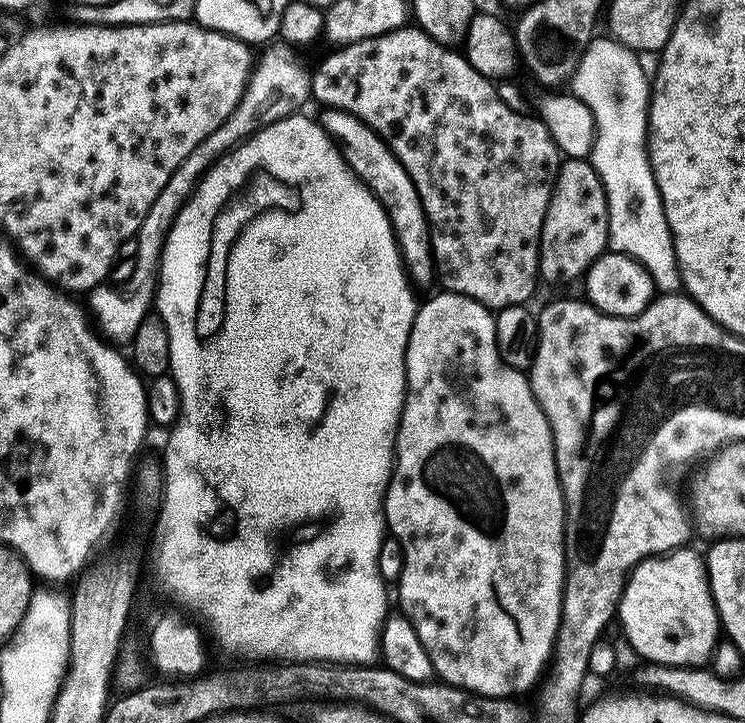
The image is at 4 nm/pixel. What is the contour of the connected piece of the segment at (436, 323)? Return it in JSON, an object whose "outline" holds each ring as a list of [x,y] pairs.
{"outline":[[[447,290],[437,293],[437,296],[430,297],[425,304],[423,301],[417,307],[408,335],[408,349],[404,355],[404,409],[400,411],[400,425],[396,431],[392,479],[384,491],[384,523],[387,531],[402,546],[404,555],[402,574],[398,581],[399,611],[414,626],[430,658],[433,673],[443,683],[463,688],[465,692],[477,696],[516,698],[519,697],[519,692],[528,692],[536,683],[541,683],[554,656],[556,635],[564,607],[564,495],[556,473],[556,451],[552,445],[548,419],[544,417],[544,411],[532,393],[529,377],[521,369],[510,367],[500,357],[496,345],[495,315],[469,296],[460,296]]]}

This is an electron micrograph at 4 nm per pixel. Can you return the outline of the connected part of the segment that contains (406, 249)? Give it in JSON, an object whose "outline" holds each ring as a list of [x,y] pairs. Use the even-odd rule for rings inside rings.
{"outline":[[[344,106],[326,109],[321,116],[318,116],[318,123],[324,127],[328,137],[336,143],[336,147],[344,155],[344,160],[354,175],[368,185],[388,213],[388,221],[392,223],[392,233],[396,236],[396,245],[400,248],[400,255],[411,279],[417,285],[433,283],[434,265],[432,244],[429,243],[428,220],[424,217],[418,190],[400,159],[392,153],[392,147],[365,120],[359,120]]]}

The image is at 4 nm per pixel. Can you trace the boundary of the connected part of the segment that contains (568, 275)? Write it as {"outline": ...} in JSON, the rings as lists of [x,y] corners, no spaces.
{"outline":[[[565,159],[560,166],[560,177],[556,180],[556,189],[552,195],[552,202],[548,207],[548,213],[544,219],[542,226],[542,234],[540,235],[540,267],[538,276],[541,281],[544,280],[548,284],[568,284],[571,280],[579,281],[581,277],[587,273],[588,267],[596,261],[599,256],[604,255],[608,248],[608,193],[604,191],[604,183],[600,180],[600,175],[596,173],[595,166],[587,159],[569,160]]]}

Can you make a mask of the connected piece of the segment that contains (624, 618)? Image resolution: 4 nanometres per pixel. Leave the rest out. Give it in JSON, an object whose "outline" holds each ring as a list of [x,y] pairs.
{"outline":[[[685,546],[677,548],[667,554],[659,556],[649,556],[646,560],[641,560],[635,568],[628,574],[624,582],[624,593],[620,596],[620,607],[618,609],[618,624],[622,629],[623,639],[628,639],[628,644],[641,656],[641,661],[659,664],[661,666],[700,666],[711,657],[713,649],[716,648],[718,639],[721,637],[720,615],[716,612],[716,604],[712,601],[712,591],[708,585],[708,569],[703,555],[691,552],[691,547]]]}

